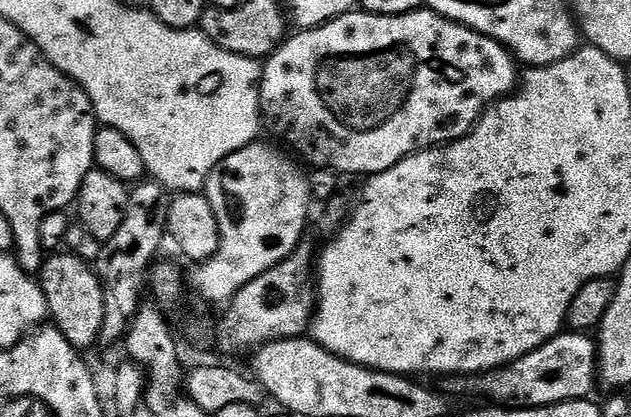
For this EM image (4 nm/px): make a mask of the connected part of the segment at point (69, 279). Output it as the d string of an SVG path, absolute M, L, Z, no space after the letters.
M53 252L41 263L39 281L49 305L49 318L57 331L78 352L86 352L93 345L96 347L103 328L105 311L105 290L101 287L96 269L73 253Z

